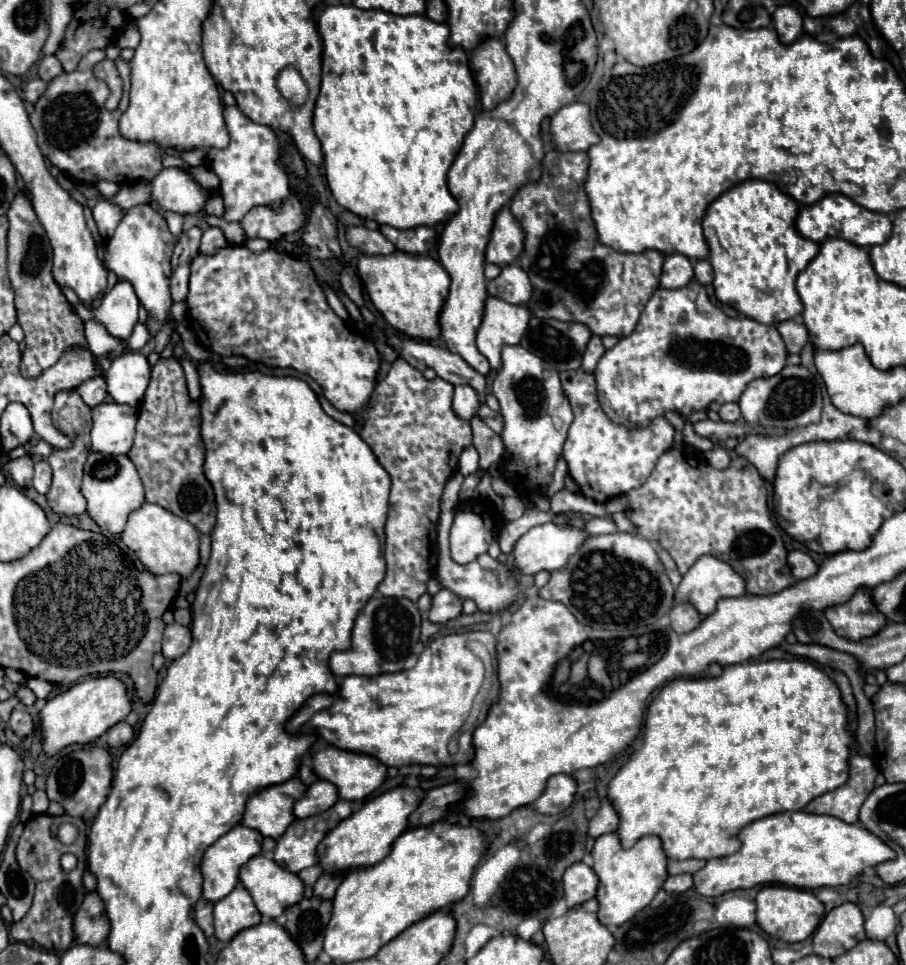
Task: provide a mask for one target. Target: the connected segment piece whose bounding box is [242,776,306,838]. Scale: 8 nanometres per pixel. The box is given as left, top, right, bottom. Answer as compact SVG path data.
M296 776L284 784L254 794L246 804L242 824L258 830L262 836L282 836L282 832L286 832L286 828L296 820L294 800L298 800L302 792L306 792L306 784Z

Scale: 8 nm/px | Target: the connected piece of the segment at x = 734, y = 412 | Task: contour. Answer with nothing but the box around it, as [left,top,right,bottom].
[718,402,740,422]

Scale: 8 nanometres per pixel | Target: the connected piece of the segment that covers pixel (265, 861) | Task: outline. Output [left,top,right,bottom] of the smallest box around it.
[240,854,304,920]

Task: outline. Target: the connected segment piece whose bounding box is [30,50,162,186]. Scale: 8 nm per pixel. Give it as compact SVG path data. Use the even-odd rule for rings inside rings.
M90 50L74 72L64 72L48 84L48 90L36 102L30 122L38 134L38 146L52 166L66 172L72 180L94 186L100 180L132 184L138 180L152 180L162 170L162 152L156 142L128 140L118 130L118 120L128 108L130 92L130 62L116 58L116 66L124 80L124 96L118 112L108 112L96 106L96 100L86 90L86 82L92 80L92 66L104 58L104 50Z

